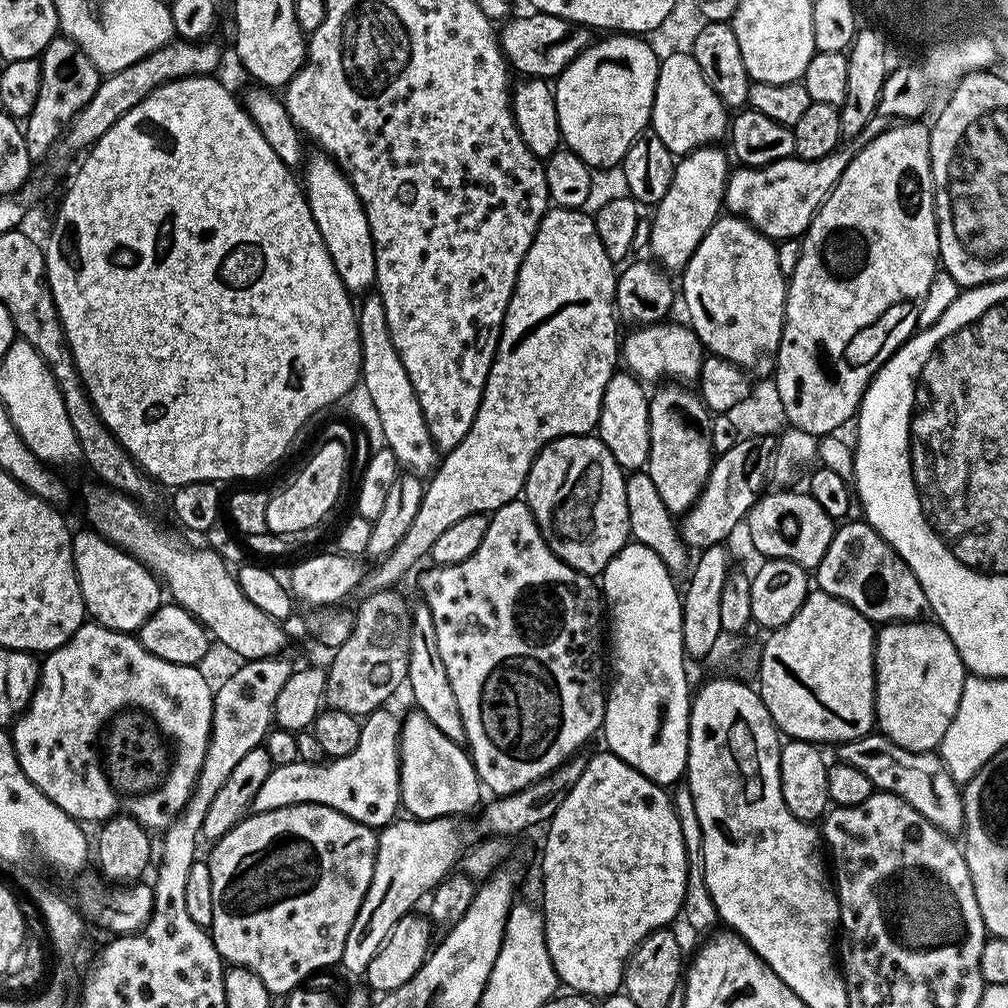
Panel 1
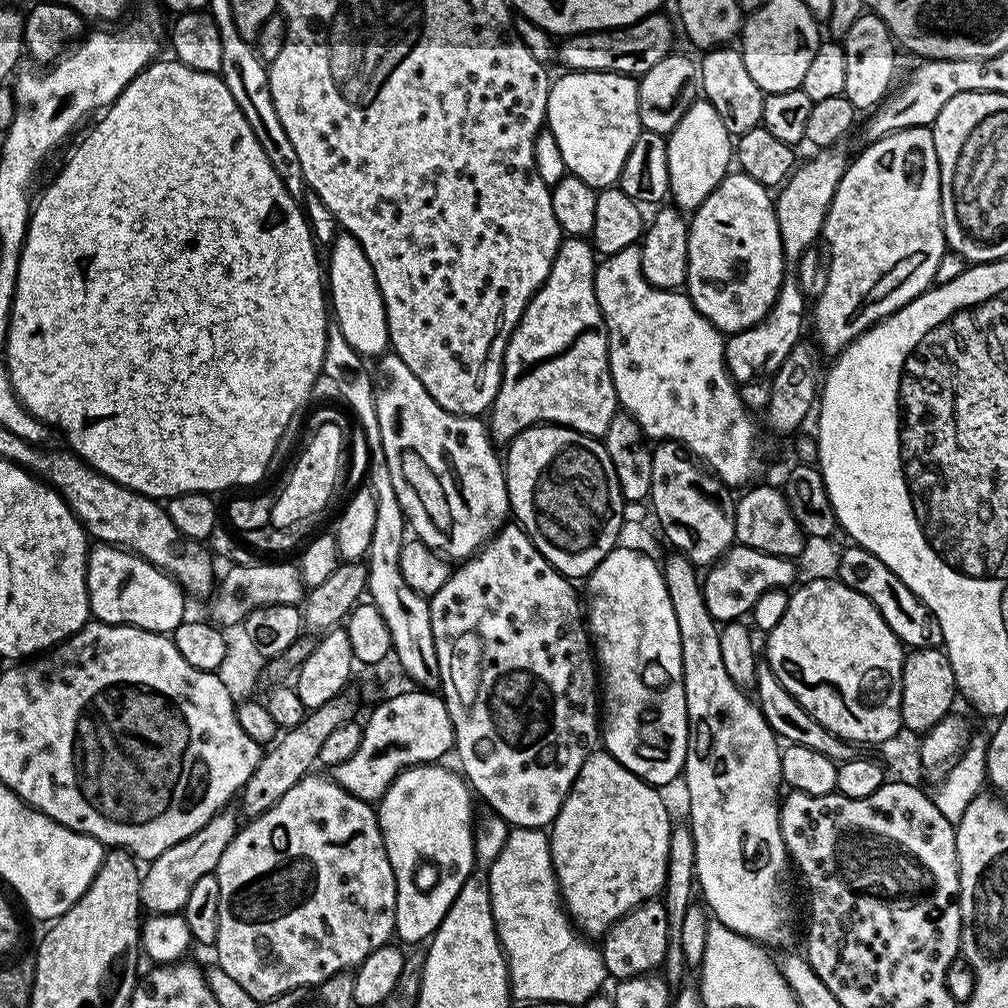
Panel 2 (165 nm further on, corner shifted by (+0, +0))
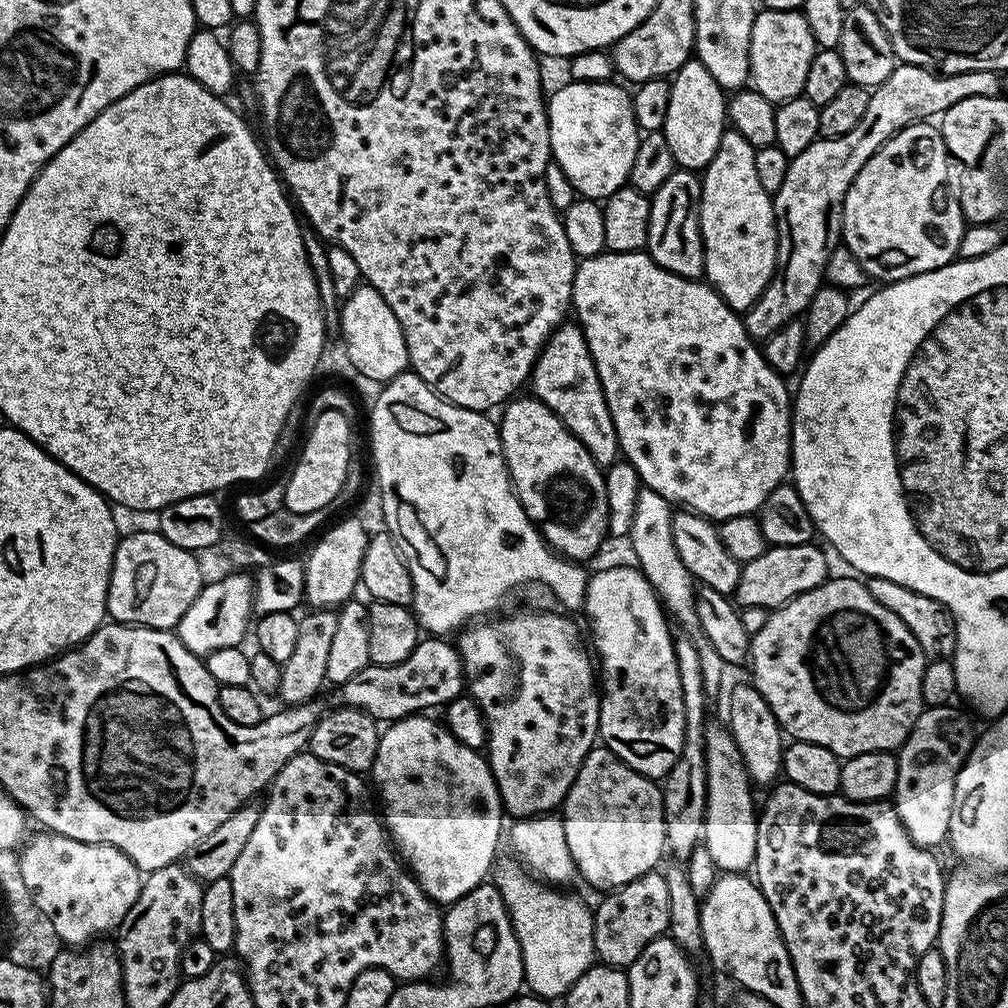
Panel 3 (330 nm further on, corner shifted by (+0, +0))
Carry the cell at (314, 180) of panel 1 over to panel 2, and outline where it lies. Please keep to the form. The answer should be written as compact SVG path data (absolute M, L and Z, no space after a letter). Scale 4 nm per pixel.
M347 234L337 235L327 252L326 290L330 295L330 310L334 315L334 323L341 328L342 334L354 351L359 352L364 358L369 358L369 356L373 356L373 358L379 357L389 347L388 319L386 318L384 299L380 293L380 287L374 278L374 266L370 266L370 258L366 258L366 250L362 250L358 238Z

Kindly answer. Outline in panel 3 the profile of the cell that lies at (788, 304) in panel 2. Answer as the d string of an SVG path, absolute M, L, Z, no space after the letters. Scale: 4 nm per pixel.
M897 63L896 69L878 87L871 89L872 97L866 105L866 114L858 121L858 126L850 130L850 134L842 134L838 138L825 140L817 138L802 154L791 157L788 161L786 178L780 189L774 193L776 210L776 269L766 290L754 302L754 306L743 313L742 319L746 330L757 342L768 341L771 336L784 325L795 321L797 317L808 311L810 298L825 283L827 263L831 254L842 240L842 217L844 214L844 199L862 166L874 155L884 143L906 126L919 124L929 118L936 118L950 106L975 96L1001 95L1001 77L994 72L963 72L953 76L937 74L930 68L919 68L916 64Z

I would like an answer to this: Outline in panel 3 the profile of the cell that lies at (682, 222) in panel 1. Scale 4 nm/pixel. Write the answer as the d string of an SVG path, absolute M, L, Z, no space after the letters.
M693 58L683 64L670 80L670 110L666 110L666 122L663 126L664 137L670 146L670 154L674 154L677 165L684 170L703 170L714 158L714 154L720 145L720 139L726 131L726 117L728 105L726 103L726 92L718 86L718 82L702 66L699 60Z

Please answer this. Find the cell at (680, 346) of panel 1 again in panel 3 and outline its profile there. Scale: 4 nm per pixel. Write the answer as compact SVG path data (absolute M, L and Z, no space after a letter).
M602 251L597 256L585 256L577 263L572 287L571 311L584 329L586 346L594 358L598 378L618 434L623 459L634 466L643 487L656 491L672 506L679 506L689 512L696 512L708 520L719 522L751 516L759 513L760 507L770 498L779 484L785 483L792 462L792 406L790 388L784 385L785 377L768 364L761 345L752 339L746 330L741 313L736 312L715 290L712 285L700 280L687 280L654 262L647 251L610 252Z

